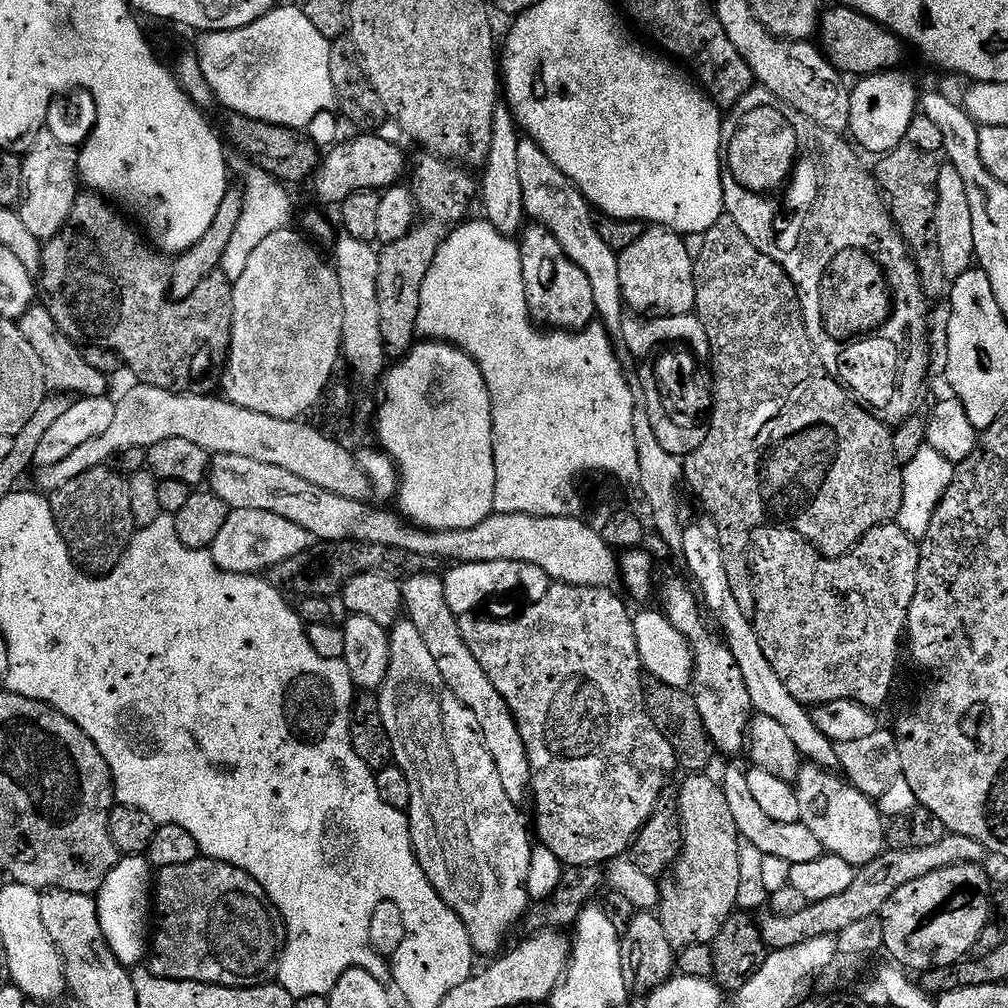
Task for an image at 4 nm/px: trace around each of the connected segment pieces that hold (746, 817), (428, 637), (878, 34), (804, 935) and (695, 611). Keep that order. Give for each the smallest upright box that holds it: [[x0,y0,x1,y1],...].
[[722,768,825,864],[403,574,534,806],[818,6,906,78],[758,834,986,950],[658,580,754,753]]

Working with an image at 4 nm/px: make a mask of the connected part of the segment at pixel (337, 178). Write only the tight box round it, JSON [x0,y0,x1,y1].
[314,134,406,206]

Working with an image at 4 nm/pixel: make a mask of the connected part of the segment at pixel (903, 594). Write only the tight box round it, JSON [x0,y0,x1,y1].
[750,523,920,710]

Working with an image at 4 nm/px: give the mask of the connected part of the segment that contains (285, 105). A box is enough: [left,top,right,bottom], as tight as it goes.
[194,6,337,129]

